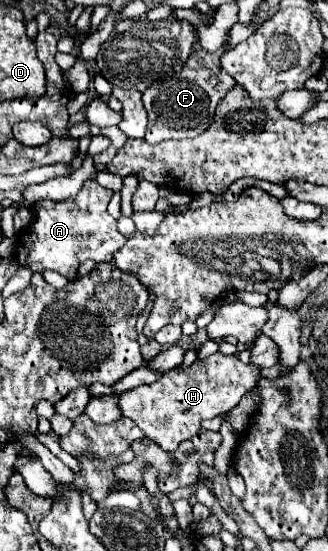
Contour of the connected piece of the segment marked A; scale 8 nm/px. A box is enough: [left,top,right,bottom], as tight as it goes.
[17,179,125,281]

